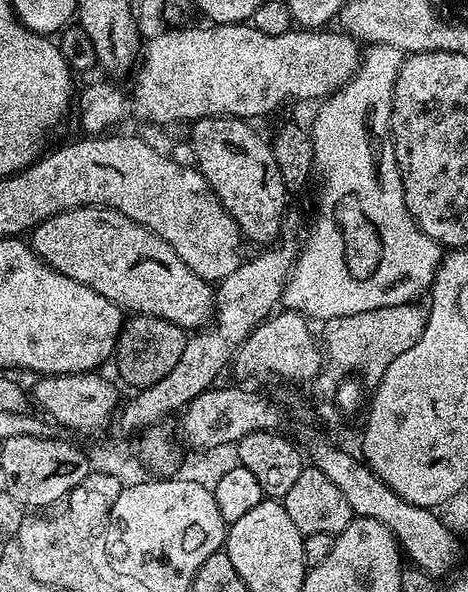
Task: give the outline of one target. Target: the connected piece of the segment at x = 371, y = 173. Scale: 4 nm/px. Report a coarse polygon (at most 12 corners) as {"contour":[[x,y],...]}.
{"contour":[[371,44],[319,104],[316,220],[284,287],[309,320],[415,303],[442,258],[406,209]]}

